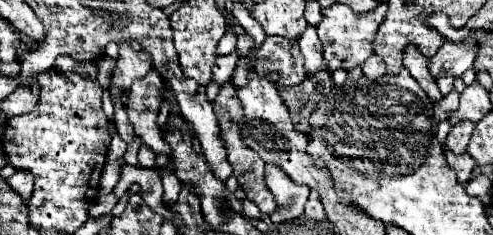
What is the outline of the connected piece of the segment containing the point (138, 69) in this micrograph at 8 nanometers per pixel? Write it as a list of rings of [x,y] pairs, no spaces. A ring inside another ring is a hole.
[[[119,42],[119,58],[117,58],[117,68],[111,78],[111,88],[109,92],[113,96],[123,96],[123,88],[131,88],[131,84],[145,76],[153,68],[151,54],[145,50],[135,52],[127,42]]]

